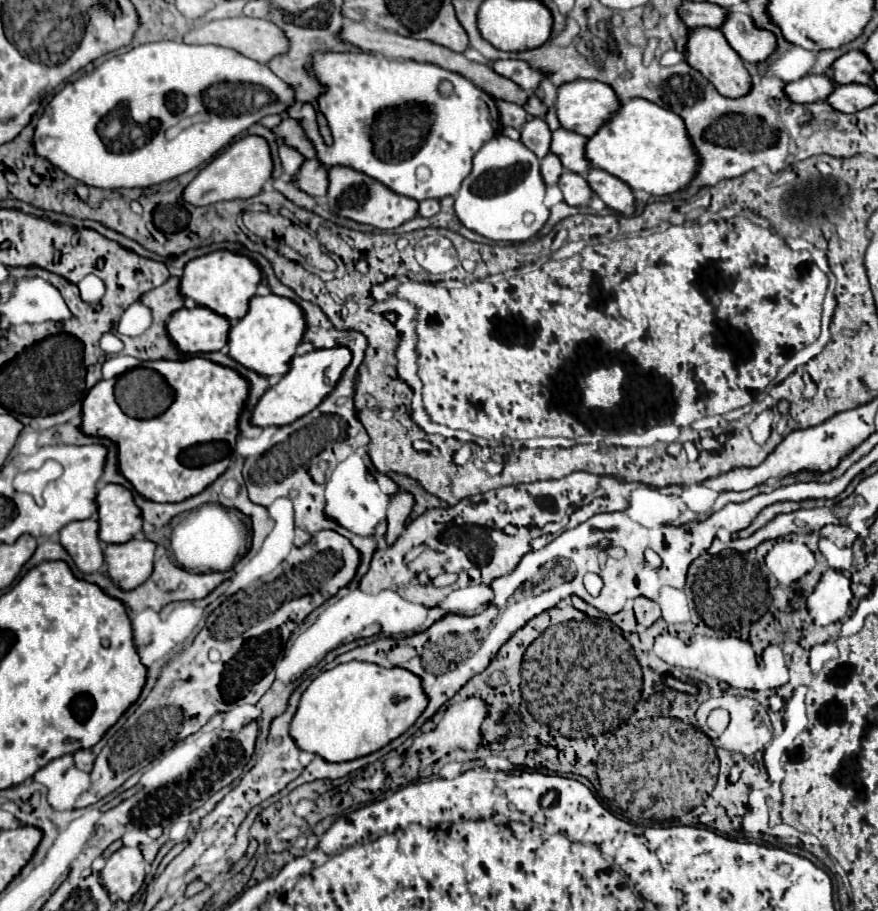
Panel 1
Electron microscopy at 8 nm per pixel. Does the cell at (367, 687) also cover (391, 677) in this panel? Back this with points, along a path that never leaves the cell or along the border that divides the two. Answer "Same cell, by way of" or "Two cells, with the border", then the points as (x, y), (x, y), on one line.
Same cell, by way of (379, 682)

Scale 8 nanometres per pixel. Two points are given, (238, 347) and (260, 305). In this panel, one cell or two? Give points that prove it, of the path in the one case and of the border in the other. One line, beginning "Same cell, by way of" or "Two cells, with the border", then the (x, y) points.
Same cell, by way of (244, 327)

